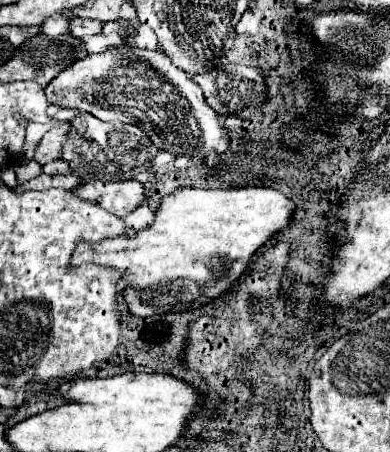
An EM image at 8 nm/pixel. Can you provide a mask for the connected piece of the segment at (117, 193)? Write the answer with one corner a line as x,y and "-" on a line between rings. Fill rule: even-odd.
84,181
84,185
72,193
90,203
100,203
118,217
126,217
146,201
146,191
140,181

